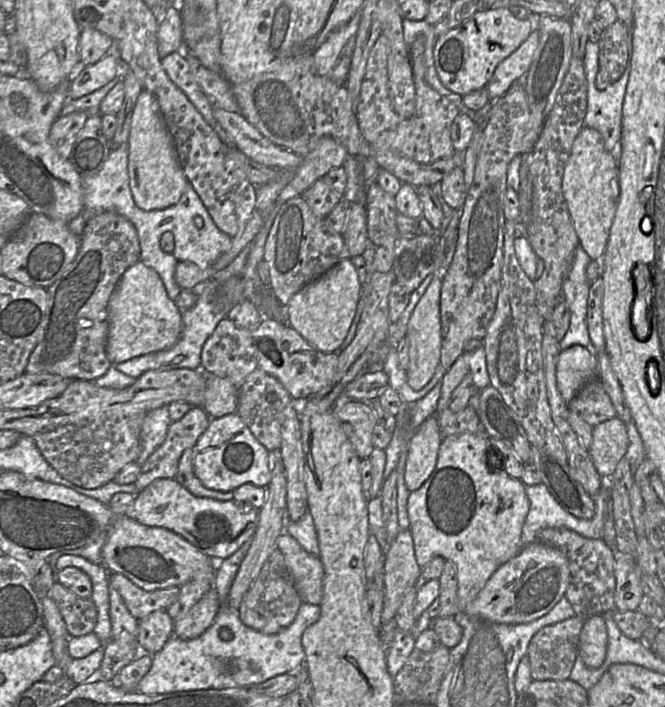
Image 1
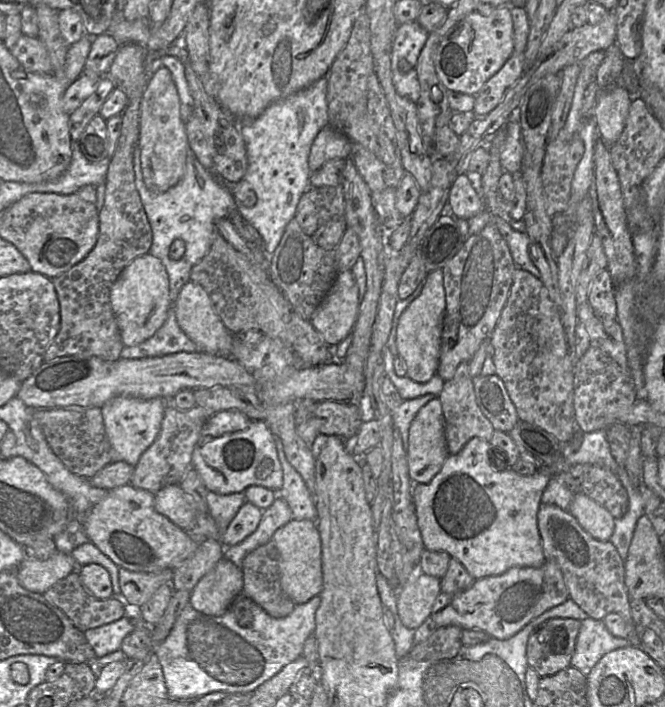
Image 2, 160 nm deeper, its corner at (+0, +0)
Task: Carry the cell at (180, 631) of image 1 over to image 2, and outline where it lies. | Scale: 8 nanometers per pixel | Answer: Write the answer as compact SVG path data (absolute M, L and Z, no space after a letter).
M223 557L193 588L189 603L203 614L221 616L242 593L243 582L242 568Z

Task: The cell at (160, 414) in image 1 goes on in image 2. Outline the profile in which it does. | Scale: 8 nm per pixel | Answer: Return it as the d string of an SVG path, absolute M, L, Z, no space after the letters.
M115 396L101 408L105 432L110 443L111 462L123 461L135 466L142 453L153 443L161 429L164 411L171 399L148 400L129 396Z

